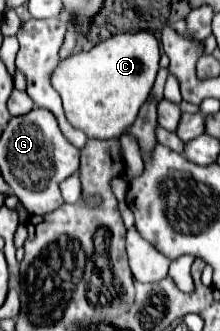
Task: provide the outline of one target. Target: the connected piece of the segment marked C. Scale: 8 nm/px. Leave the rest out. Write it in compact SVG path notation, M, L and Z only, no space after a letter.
M137 31L113 35L107 41L95 45L91 51L73 53L61 59L49 79L53 89L63 99L63 111L67 121L75 129L81 129L89 139L117 139L133 125L141 105L147 101L151 93L157 71L159 71L159 41L147 31Z

